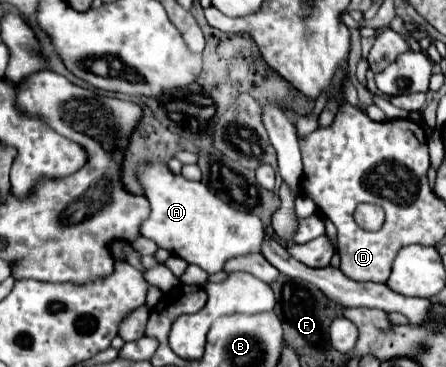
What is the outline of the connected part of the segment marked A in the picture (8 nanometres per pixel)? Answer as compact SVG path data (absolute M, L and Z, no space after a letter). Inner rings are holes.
M143 164L139 168L139 180L143 182L145 196L151 202L151 216L143 222L141 234L155 240L159 248L177 254L189 264L201 266L207 274L221 272L225 262L231 258L261 254L267 230L259 216L235 210L231 204L223 202L215 192L211 192L207 184L175 176L163 164ZM171 240L181 244L179 250L169 246Z

